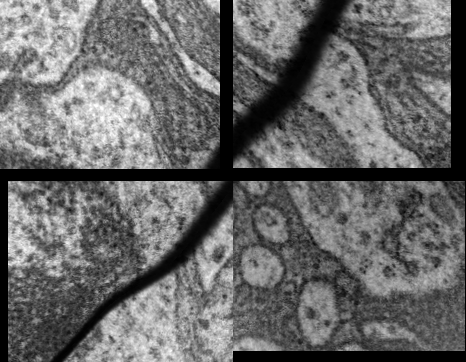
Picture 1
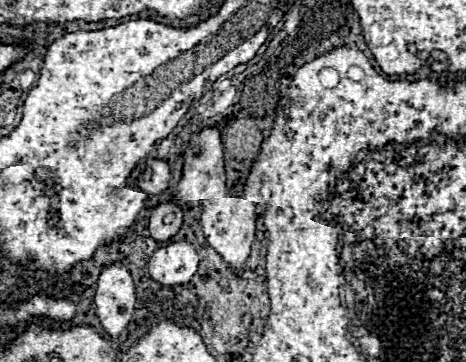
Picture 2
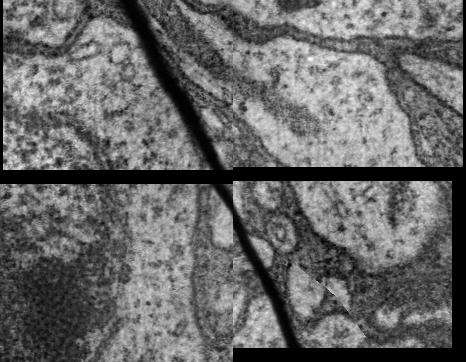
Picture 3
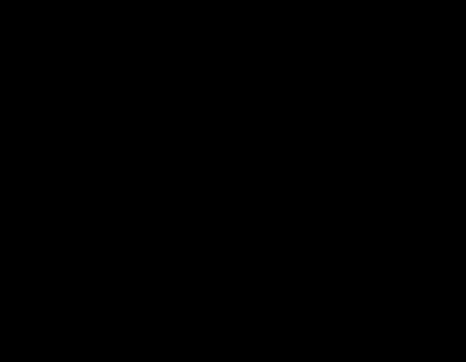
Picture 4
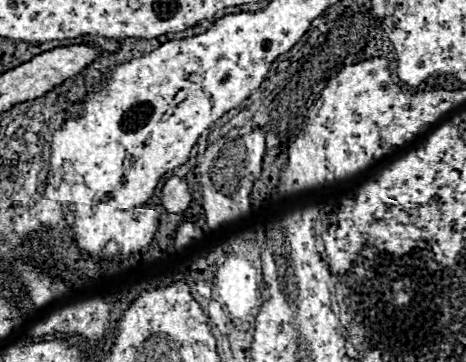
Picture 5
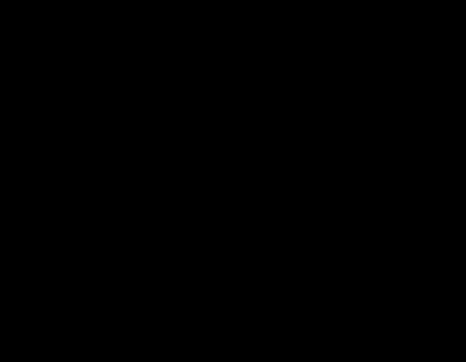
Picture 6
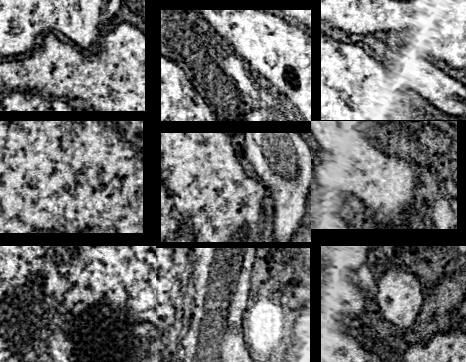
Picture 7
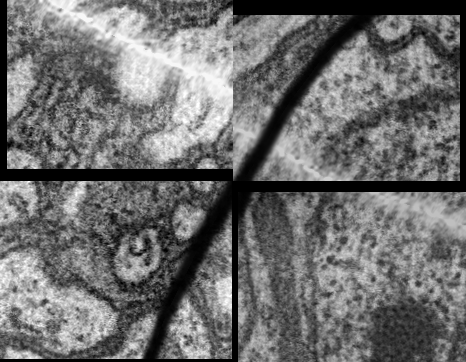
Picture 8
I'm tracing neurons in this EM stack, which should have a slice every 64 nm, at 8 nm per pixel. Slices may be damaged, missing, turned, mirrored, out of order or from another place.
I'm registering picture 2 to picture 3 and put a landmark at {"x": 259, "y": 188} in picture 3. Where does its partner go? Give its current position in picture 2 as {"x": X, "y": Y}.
{"x": 162, "y": 169}

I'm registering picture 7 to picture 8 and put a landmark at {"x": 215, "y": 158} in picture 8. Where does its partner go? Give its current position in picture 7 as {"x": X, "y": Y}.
{"x": 323, "y": 158}

